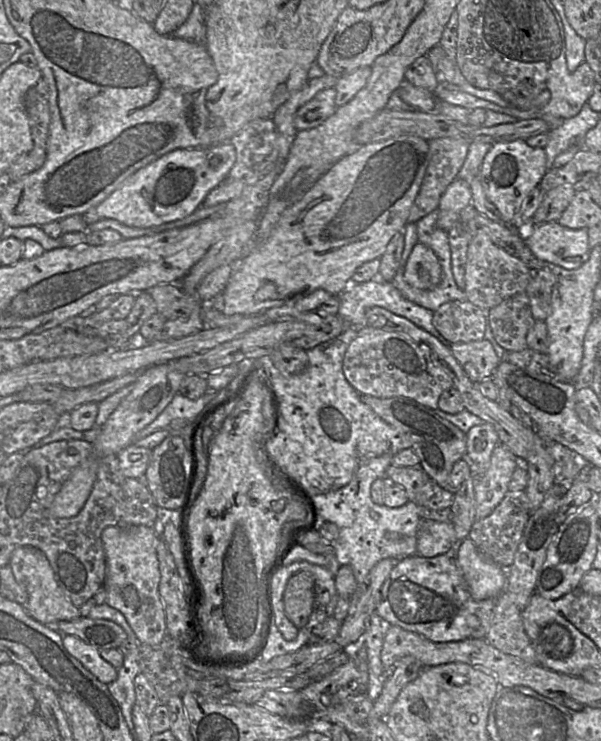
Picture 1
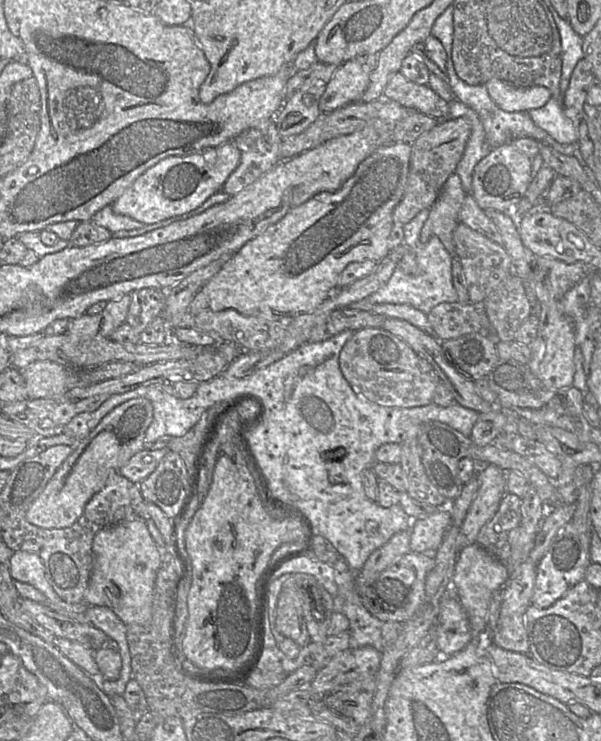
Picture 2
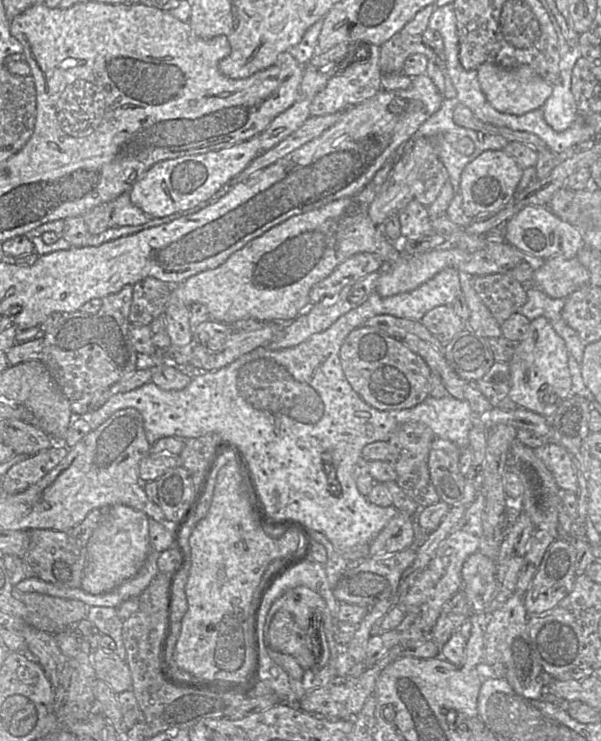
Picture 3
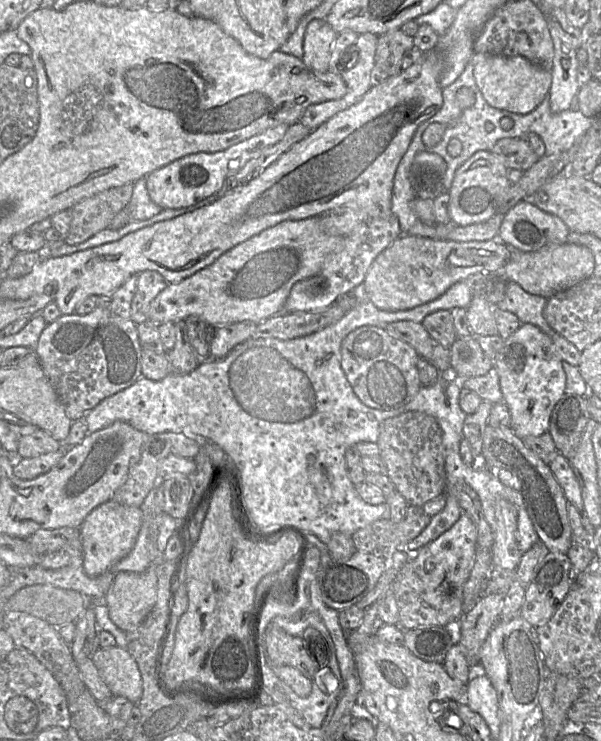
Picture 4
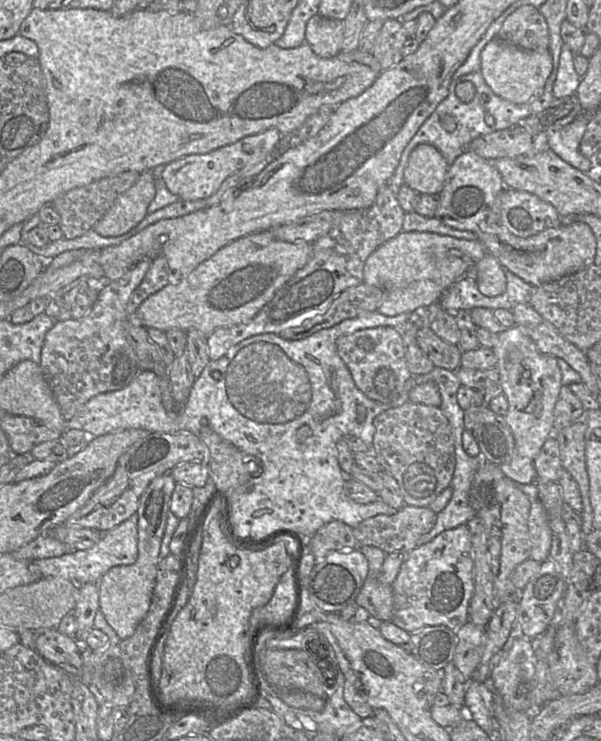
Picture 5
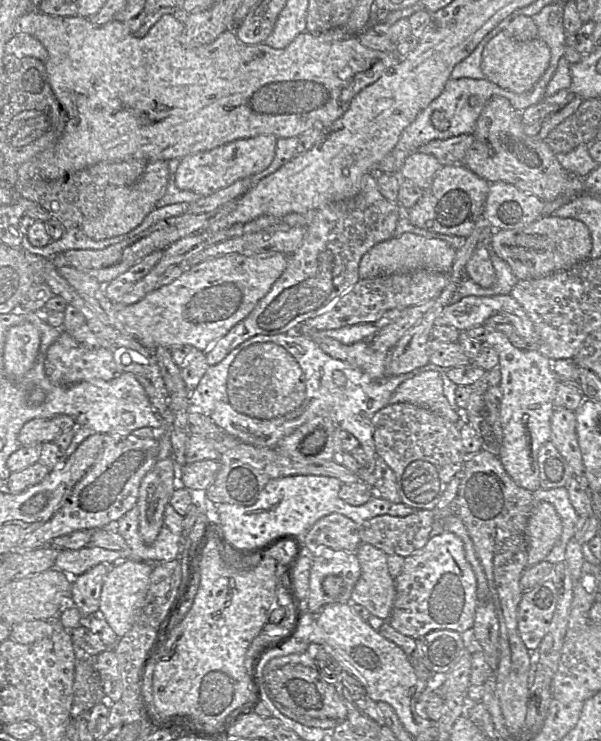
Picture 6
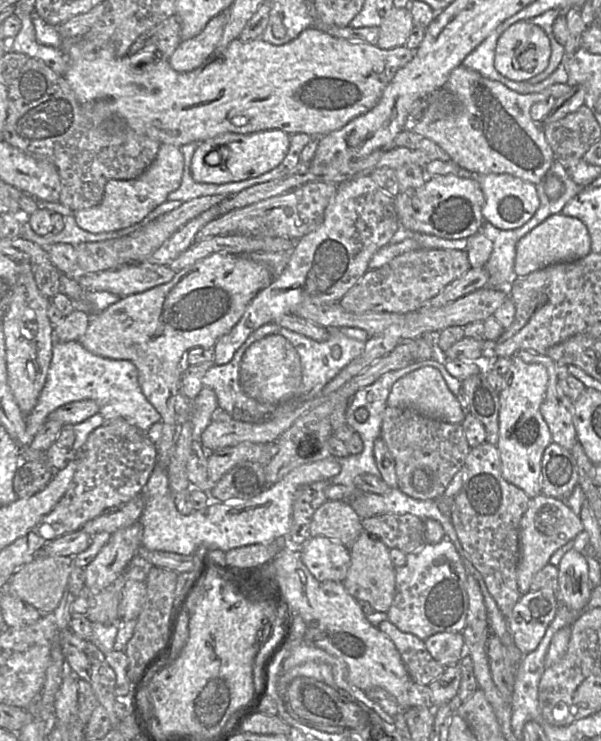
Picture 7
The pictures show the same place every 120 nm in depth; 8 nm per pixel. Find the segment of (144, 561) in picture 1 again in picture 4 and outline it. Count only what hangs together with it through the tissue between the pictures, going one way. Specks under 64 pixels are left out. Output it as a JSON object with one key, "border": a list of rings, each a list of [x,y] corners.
{"border":[[[111,499],[92,510],[79,528],[85,573],[90,577],[99,576],[123,559],[134,547],[142,524],[141,507],[126,506]]]}

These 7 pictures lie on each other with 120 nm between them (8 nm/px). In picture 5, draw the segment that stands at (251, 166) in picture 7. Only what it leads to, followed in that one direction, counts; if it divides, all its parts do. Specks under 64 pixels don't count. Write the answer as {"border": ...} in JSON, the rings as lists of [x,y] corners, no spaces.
{"border":[[[276,129],[246,136],[237,142],[217,148],[206,154],[190,154],[167,163],[161,178],[167,189],[181,200],[194,201],[212,196],[222,182],[247,165],[256,164],[266,158],[272,158],[281,139],[281,133]]]}

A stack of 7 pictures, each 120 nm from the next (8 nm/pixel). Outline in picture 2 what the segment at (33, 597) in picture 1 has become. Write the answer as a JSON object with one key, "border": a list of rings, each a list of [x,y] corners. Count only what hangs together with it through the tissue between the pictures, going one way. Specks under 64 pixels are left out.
{"border":[[[13,552],[9,570],[11,577],[19,582],[35,587],[47,599],[48,607],[53,611],[61,611],[69,603],[64,602],[53,590],[47,579],[47,573],[41,558],[33,552]]]}

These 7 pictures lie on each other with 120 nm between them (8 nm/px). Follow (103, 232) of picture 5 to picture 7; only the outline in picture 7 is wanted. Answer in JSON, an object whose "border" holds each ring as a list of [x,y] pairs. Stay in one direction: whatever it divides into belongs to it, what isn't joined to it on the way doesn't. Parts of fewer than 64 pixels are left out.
{"border":[[[161,144],[156,158],[142,175],[131,180],[109,180],[98,205],[73,212],[75,222],[81,229],[94,234],[120,230],[137,223],[167,201],[169,193],[179,188],[183,171],[184,158],[181,148]]]}

